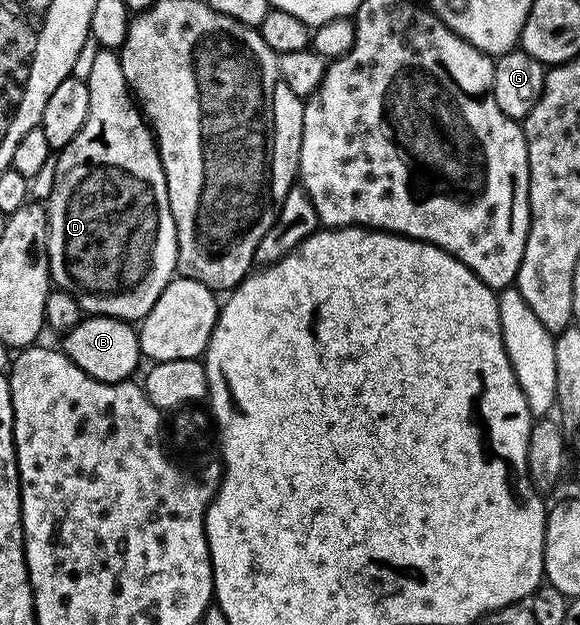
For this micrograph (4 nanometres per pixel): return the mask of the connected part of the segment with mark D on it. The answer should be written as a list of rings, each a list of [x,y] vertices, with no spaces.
[[[104,48],[98,49],[95,60],[92,63],[89,84],[89,111],[83,128],[59,151],[57,167],[55,168],[54,187],[47,199],[49,211],[49,231],[47,232],[47,256],[49,257],[49,277],[52,285],[58,290],[65,290],[77,297],[77,303],[82,311],[89,316],[100,316],[103,318],[122,318],[123,321],[133,324],[145,318],[147,312],[159,300],[163,288],[172,282],[177,269],[177,233],[175,232],[175,220],[171,216],[171,204],[167,200],[167,184],[165,173],[161,167],[161,158],[157,155],[157,144],[153,137],[152,129],[143,117],[138,103],[135,101],[127,80],[123,76],[120,57],[114,51]]]

